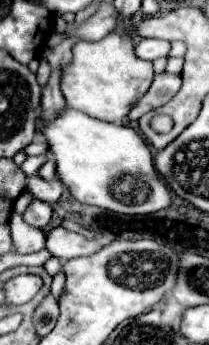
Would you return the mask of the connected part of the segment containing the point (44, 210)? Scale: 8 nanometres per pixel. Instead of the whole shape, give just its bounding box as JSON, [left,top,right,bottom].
[24,198,52,230]

